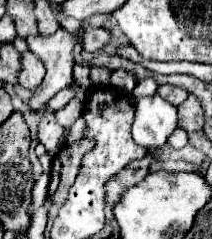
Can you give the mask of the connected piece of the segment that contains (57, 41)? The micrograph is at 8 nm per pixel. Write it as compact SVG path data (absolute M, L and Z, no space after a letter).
M60 28L52 36L34 36L26 38L30 50L44 62L46 76L44 84L38 86L30 100L30 108L38 110L44 106L58 90L70 86L72 82L72 68L74 68L74 46L82 44L84 28L78 34L70 34L68 30Z

